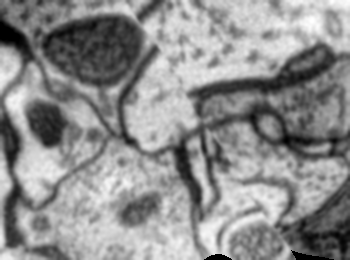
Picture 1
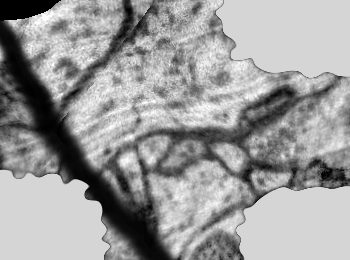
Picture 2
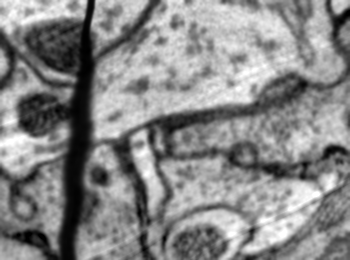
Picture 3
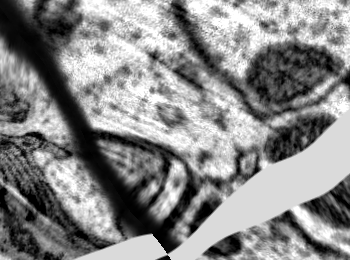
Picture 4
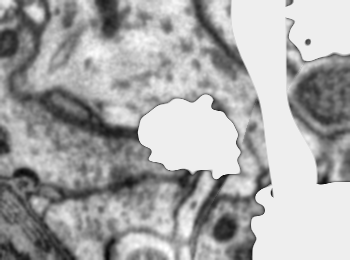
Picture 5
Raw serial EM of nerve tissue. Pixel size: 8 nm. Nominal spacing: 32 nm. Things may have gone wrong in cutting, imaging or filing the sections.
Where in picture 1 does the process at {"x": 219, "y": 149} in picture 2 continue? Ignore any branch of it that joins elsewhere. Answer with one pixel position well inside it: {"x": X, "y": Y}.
{"x": 269, "y": 125}

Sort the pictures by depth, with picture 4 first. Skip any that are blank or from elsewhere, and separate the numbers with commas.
4, 5, 3, 1, 2

